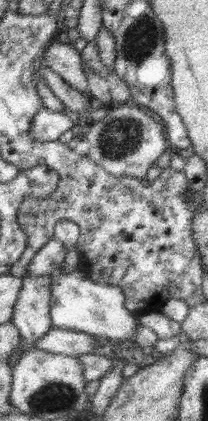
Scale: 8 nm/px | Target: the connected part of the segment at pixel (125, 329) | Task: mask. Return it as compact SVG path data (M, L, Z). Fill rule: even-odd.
M83 269L65 273L63 270L50 276L53 279L51 315L56 328L83 331L93 336L104 337L116 341L128 341L129 346L137 346L131 341L139 321L135 312L129 311L126 306L126 295L123 288L93 283L85 275Z

